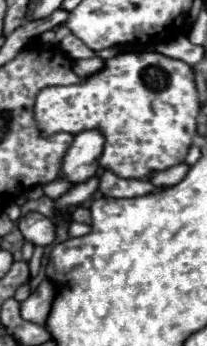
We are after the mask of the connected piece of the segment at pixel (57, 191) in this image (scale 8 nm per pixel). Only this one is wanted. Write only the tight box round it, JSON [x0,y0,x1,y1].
[42,177,74,199]

